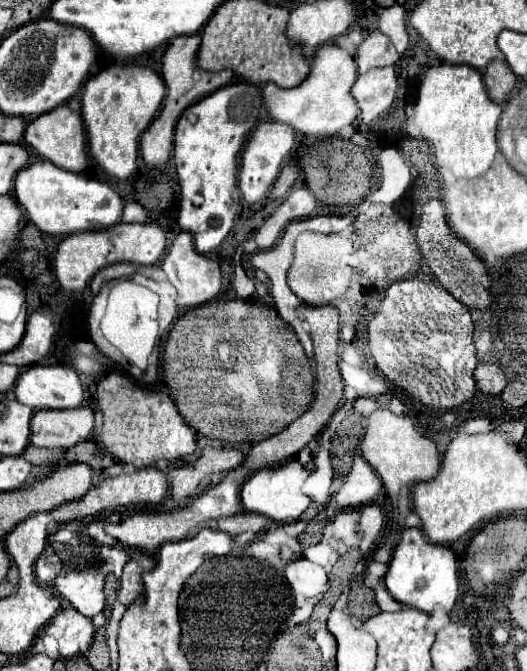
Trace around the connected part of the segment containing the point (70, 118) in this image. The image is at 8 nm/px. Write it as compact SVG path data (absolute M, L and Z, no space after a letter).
M57 106L55 110L41 114L33 122L29 122L25 130L25 142L35 150L35 154L71 172L83 172L91 164L91 158L85 150L87 142L85 142L85 126L83 126L81 114L71 110L69 106Z

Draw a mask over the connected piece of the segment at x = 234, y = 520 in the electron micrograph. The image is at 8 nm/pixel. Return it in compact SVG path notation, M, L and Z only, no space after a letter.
M243 512L243 514L235 514L231 518L219 518L217 524L219 524L219 530L229 532L233 536L243 534L243 532L259 534L261 530L265 530L267 518L265 516L257 516L253 512Z

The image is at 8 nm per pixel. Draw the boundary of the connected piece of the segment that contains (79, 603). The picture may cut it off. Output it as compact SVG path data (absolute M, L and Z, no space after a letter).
M85 568L85 570L65 570L55 580L55 592L69 600L69 604L85 614L87 618L99 614L105 606L103 594L103 572L101 568Z

